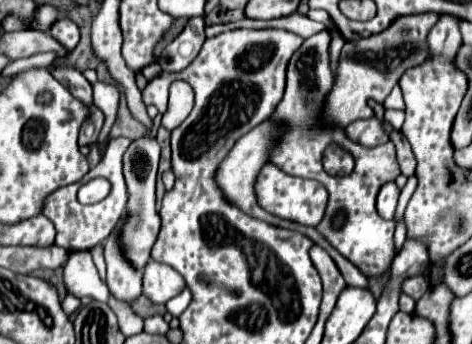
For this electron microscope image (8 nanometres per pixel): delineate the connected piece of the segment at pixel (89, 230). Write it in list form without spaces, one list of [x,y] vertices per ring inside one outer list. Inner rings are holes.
[[[113,138],[107,148],[105,148],[105,154],[101,158],[101,162],[91,168],[81,182],[77,184],[69,184],[65,188],[59,188],[57,192],[49,194],[47,200],[45,200],[45,206],[43,206],[43,214],[55,224],[55,230],[57,230],[57,236],[55,236],[55,244],[57,246],[63,246],[65,250],[69,252],[75,252],[75,250],[91,250],[95,244],[103,242],[111,230],[115,228],[119,216],[123,214],[125,206],[127,206],[127,188],[125,188],[125,178],[123,175],[123,162],[122,156],[125,154],[125,148],[129,148],[131,140],[129,138]],[[97,176],[105,176],[109,182],[111,182],[111,192],[105,200],[97,202],[97,204],[91,204],[91,206],[79,206],[81,210],[77,210],[75,206],[75,192],[79,190],[79,186],[83,186],[85,182],[89,182],[91,178],[97,178]]]

